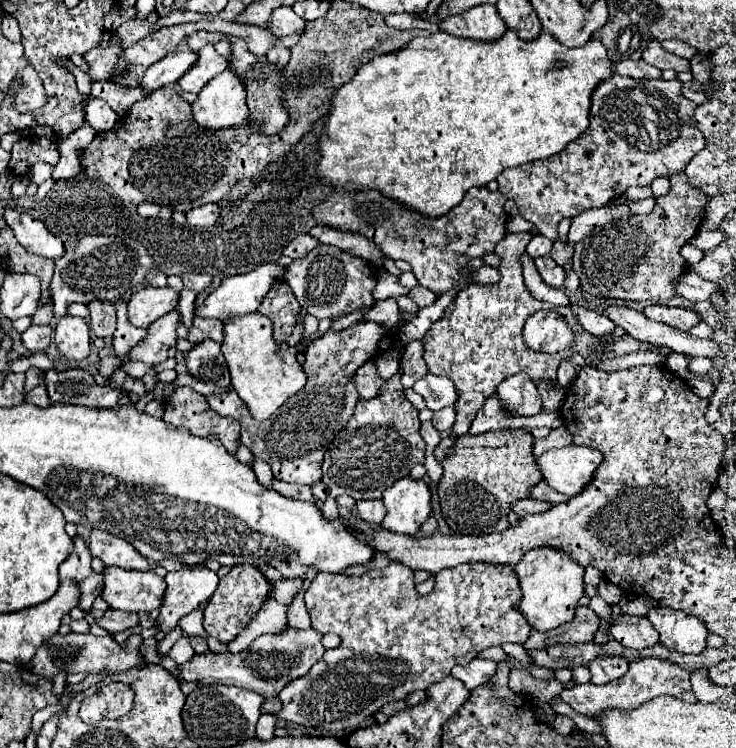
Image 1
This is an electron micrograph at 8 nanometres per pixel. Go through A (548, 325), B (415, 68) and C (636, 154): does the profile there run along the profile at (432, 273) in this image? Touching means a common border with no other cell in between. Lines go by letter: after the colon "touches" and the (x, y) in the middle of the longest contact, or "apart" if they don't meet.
A: apart
B: touches (404, 205)
C: touches (503, 194)

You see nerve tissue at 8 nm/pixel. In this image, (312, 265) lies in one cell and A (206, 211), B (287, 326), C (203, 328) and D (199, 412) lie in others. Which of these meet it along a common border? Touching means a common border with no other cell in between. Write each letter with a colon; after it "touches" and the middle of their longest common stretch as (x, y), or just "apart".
A: apart
B: touches (293, 293)
C: apart
D: apart

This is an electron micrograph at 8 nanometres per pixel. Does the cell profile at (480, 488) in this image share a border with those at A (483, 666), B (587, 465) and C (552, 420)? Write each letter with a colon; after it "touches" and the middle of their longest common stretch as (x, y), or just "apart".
A: apart
B: touches (539, 469)
C: touches (497, 430)

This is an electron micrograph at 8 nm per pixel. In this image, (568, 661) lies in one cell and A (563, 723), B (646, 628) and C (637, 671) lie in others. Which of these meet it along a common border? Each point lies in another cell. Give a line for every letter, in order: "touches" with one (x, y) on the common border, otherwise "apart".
A: apart
B: touches (624, 645)
C: touches (639, 659)

